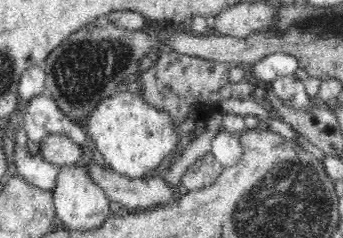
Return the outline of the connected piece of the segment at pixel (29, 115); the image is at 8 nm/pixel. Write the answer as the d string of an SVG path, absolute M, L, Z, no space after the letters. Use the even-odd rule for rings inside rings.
M48 94L37 96L27 104L26 110L21 114L21 124L28 140L26 147L31 154L40 154L39 142L42 142L44 136L59 133L67 135L80 146L84 160L100 161L85 124L67 118Z

